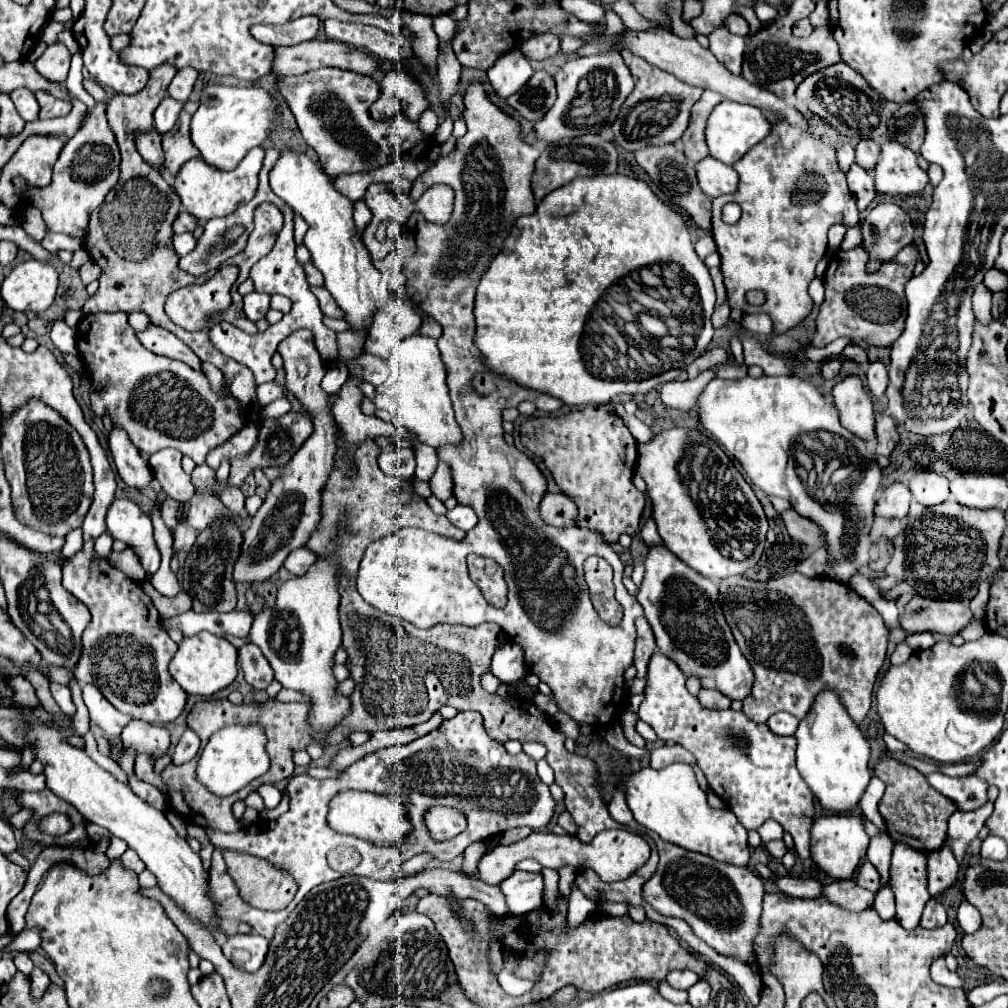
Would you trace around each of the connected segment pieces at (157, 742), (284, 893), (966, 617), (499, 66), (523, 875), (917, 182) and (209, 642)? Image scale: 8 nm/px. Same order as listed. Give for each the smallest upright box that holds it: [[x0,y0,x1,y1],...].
[[123,720,169,758],[223,850,299,910],[901,596,971,636],[487,52,533,98],[501,872,543,916],[875,138,927,196],[169,632,237,696]]

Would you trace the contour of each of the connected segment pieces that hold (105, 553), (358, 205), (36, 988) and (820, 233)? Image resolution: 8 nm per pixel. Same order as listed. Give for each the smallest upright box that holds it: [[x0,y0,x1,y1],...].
[[95,532,113,558],[353,200,371,236],[29,968,51,1000],[713,112,859,334]]

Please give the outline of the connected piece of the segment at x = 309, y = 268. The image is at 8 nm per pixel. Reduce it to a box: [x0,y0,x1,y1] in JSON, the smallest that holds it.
[303,262,324,286]

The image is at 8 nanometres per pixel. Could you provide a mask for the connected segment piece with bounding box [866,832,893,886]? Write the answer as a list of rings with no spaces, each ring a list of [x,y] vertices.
[[[883,832],[877,838],[871,838],[867,849],[866,859],[877,868],[881,876],[881,886],[887,886],[889,882],[889,854],[893,850],[893,840]]]

